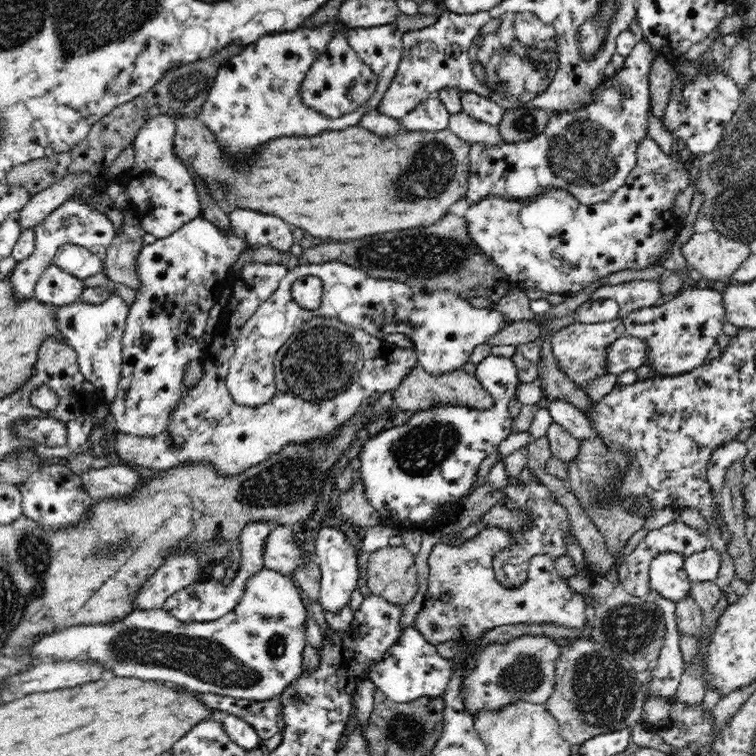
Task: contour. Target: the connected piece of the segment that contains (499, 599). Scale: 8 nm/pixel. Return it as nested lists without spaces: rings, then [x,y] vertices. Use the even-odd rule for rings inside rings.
[[[487,526],[476,538],[460,546],[437,544],[429,554],[429,581],[422,610],[415,616],[415,627],[430,644],[454,640],[461,645],[477,648],[474,640],[496,626],[511,624],[554,624],[566,628],[588,627],[588,602],[576,592],[567,579],[554,569],[551,557],[532,557],[527,570],[527,581],[516,587],[500,584],[492,560],[498,550],[510,544],[510,533]]]

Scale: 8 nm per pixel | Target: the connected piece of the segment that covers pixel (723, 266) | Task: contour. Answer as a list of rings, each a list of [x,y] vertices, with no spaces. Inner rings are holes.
[[[716,230],[694,233],[681,246],[690,267],[710,281],[725,282],[752,256],[748,244],[728,238]]]

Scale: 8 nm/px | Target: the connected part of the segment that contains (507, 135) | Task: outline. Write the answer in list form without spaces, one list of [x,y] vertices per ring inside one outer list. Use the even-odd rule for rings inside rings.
[[[517,104],[504,109],[497,129],[506,143],[532,140],[546,128],[548,120],[548,114],[544,109],[530,104]]]

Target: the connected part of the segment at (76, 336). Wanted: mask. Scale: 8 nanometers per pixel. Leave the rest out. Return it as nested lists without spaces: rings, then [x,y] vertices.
[[[118,294],[110,295],[101,304],[74,302],[57,308],[58,330],[66,343],[76,351],[78,366],[88,387],[102,391],[108,402],[116,399],[122,376],[122,337],[130,307]]]

